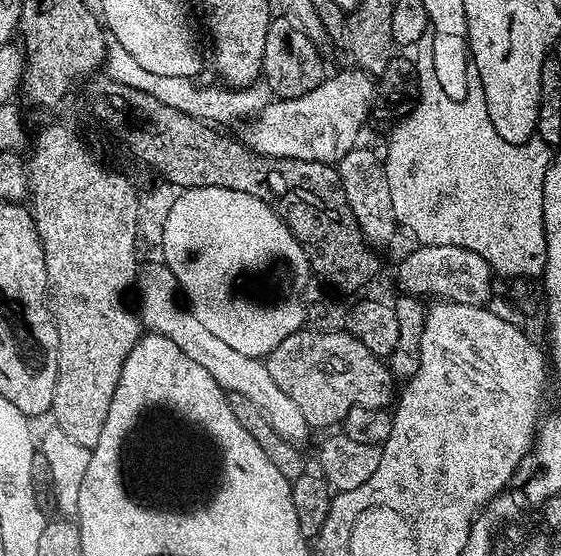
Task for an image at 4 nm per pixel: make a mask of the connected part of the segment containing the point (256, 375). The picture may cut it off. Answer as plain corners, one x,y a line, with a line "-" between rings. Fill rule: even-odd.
166,263
158,264
149,266
147,274
145,269
137,281
137,290
139,289
137,313
142,324
150,332
173,339
173,343
177,343
177,347
181,347
181,351
185,351
185,355
189,355
193,363
201,363
201,367
205,367
205,371
209,371
209,375
213,375
213,379
217,379
219,386
228,394
237,392
245,395
251,402
257,403
266,424
268,426
271,424
270,432
276,437
292,443
302,443
307,433
309,434
305,415
301,407
297,407
297,403
293,403
293,399
289,399
289,395
285,395
285,391
277,387
273,375
269,375
266,360
241,355
241,351
229,347
222,339
217,339
217,335
210,333
205,323
201,323
201,319
197,319
197,315
193,315
190,308
181,300
180,287
170,267

